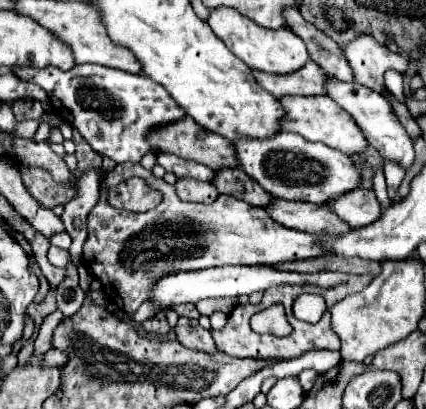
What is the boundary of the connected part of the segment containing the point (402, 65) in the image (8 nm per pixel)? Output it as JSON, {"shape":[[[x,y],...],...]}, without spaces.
{"shape":[[[371,34],[357,36],[355,40],[341,46],[341,50],[353,70],[355,80],[367,88],[373,88],[375,92],[381,92],[385,86],[383,84],[385,70],[393,68],[405,74],[409,66],[409,60],[405,60],[401,54],[387,50]]]}

